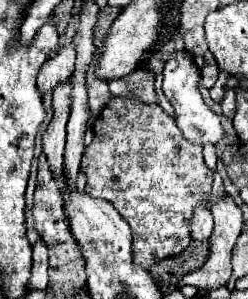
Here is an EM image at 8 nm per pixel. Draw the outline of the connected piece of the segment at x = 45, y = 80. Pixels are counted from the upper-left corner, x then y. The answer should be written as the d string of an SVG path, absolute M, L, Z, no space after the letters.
M72 44L66 48L60 48L56 54L52 54L50 60L40 68L40 74L38 74L40 94L54 92L54 88L60 82L66 82L74 72L74 60L76 60L76 52L74 52Z

